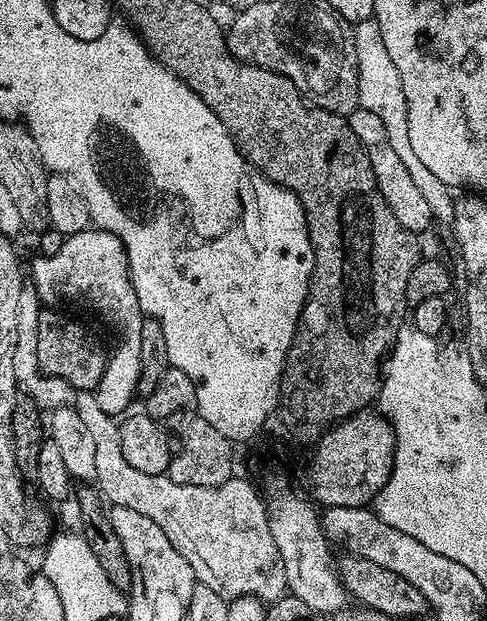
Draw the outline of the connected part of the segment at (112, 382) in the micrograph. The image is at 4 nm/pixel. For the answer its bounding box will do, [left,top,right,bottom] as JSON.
[32,229,146,417]

